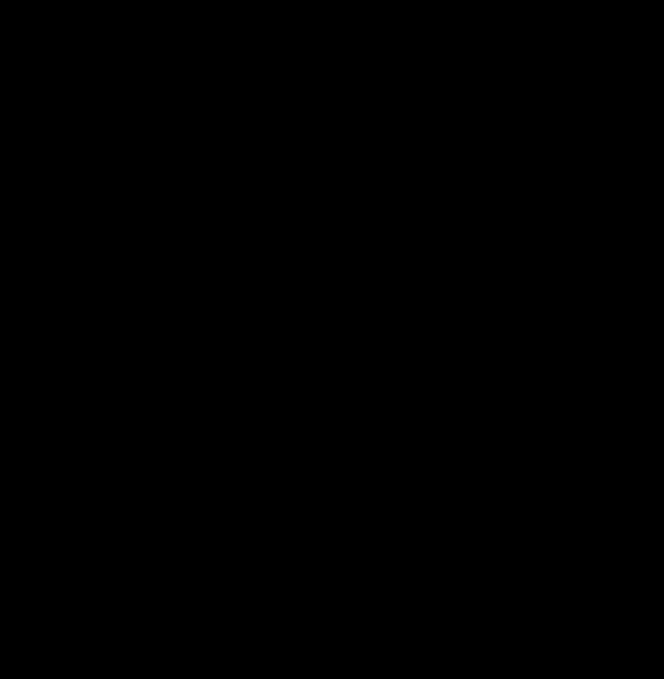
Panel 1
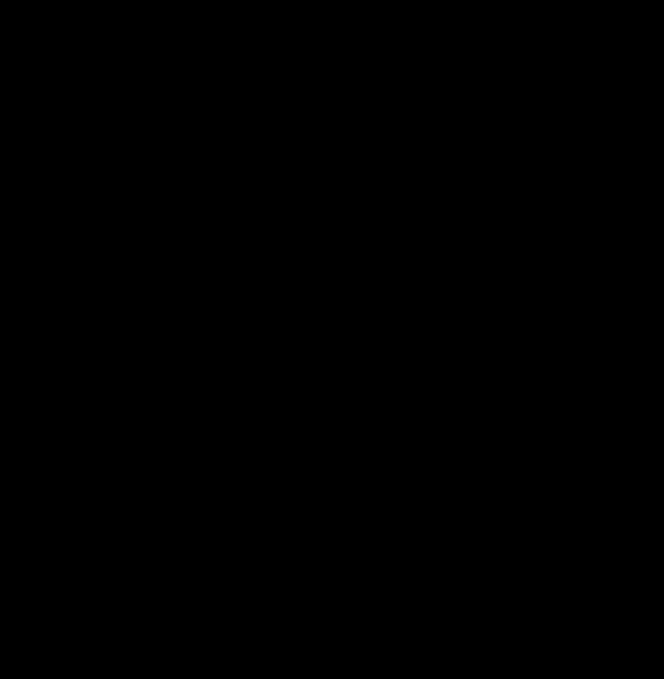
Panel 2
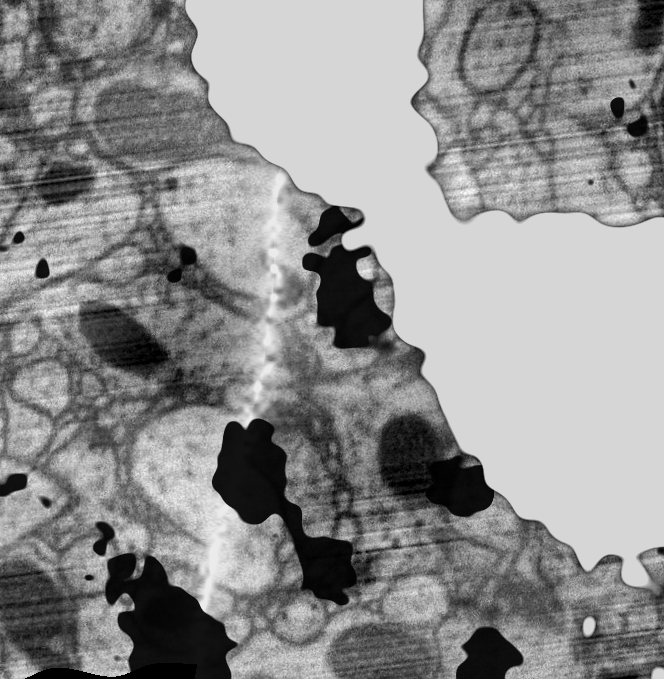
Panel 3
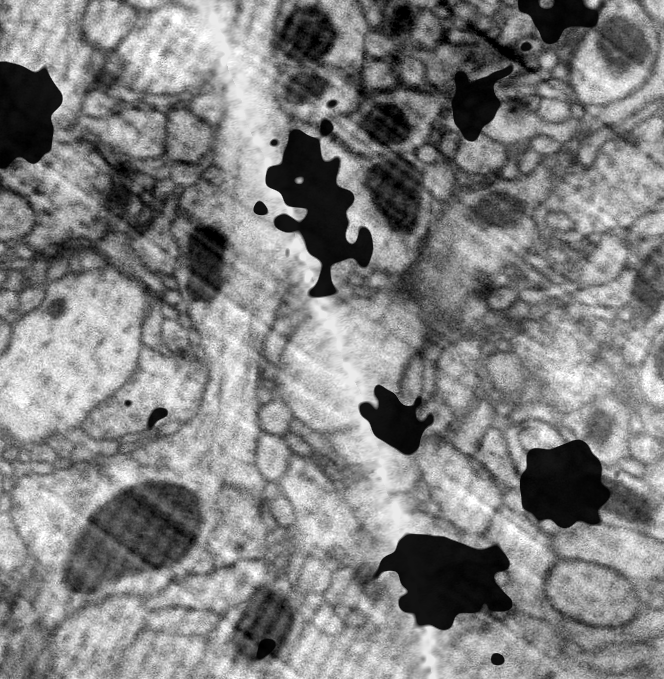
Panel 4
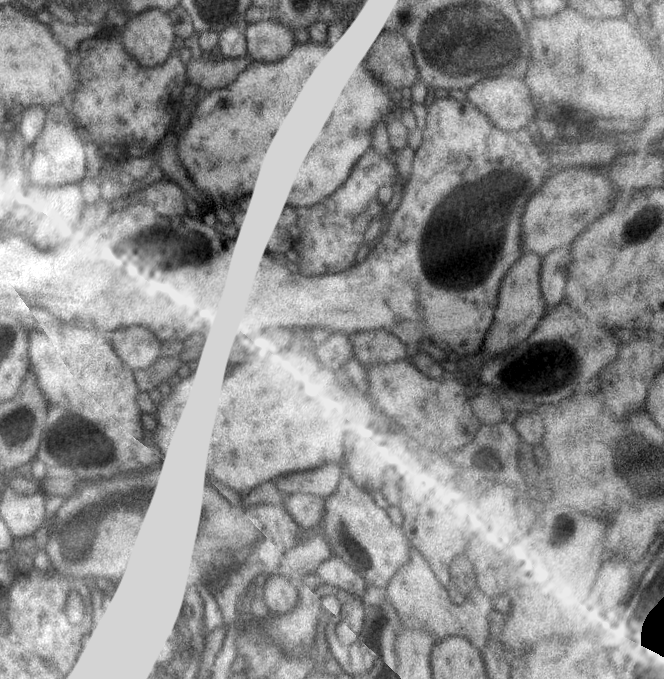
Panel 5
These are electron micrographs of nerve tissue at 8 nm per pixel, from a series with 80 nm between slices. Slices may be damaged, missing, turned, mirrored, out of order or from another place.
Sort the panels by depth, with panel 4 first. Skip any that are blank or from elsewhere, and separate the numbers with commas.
4, 5, 3

